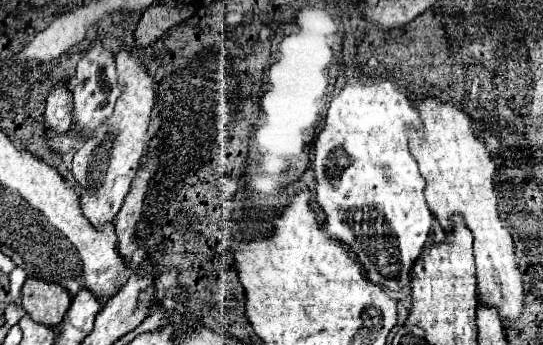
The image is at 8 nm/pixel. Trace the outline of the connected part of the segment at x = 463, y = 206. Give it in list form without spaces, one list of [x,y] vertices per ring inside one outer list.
[[[426,97],[416,109],[424,123],[424,135],[422,139],[418,135],[410,137],[410,151],[418,161],[420,175],[426,179],[424,197],[428,209],[434,213],[448,237],[452,237],[454,217],[462,217],[464,225],[474,235],[480,303],[496,309],[502,323],[518,321],[524,309],[524,283],[516,263],[514,239],[498,215],[498,193],[494,185],[496,165],[490,149],[476,139],[470,117],[460,113],[460,109],[456,109],[452,103],[440,103],[432,97]]]

